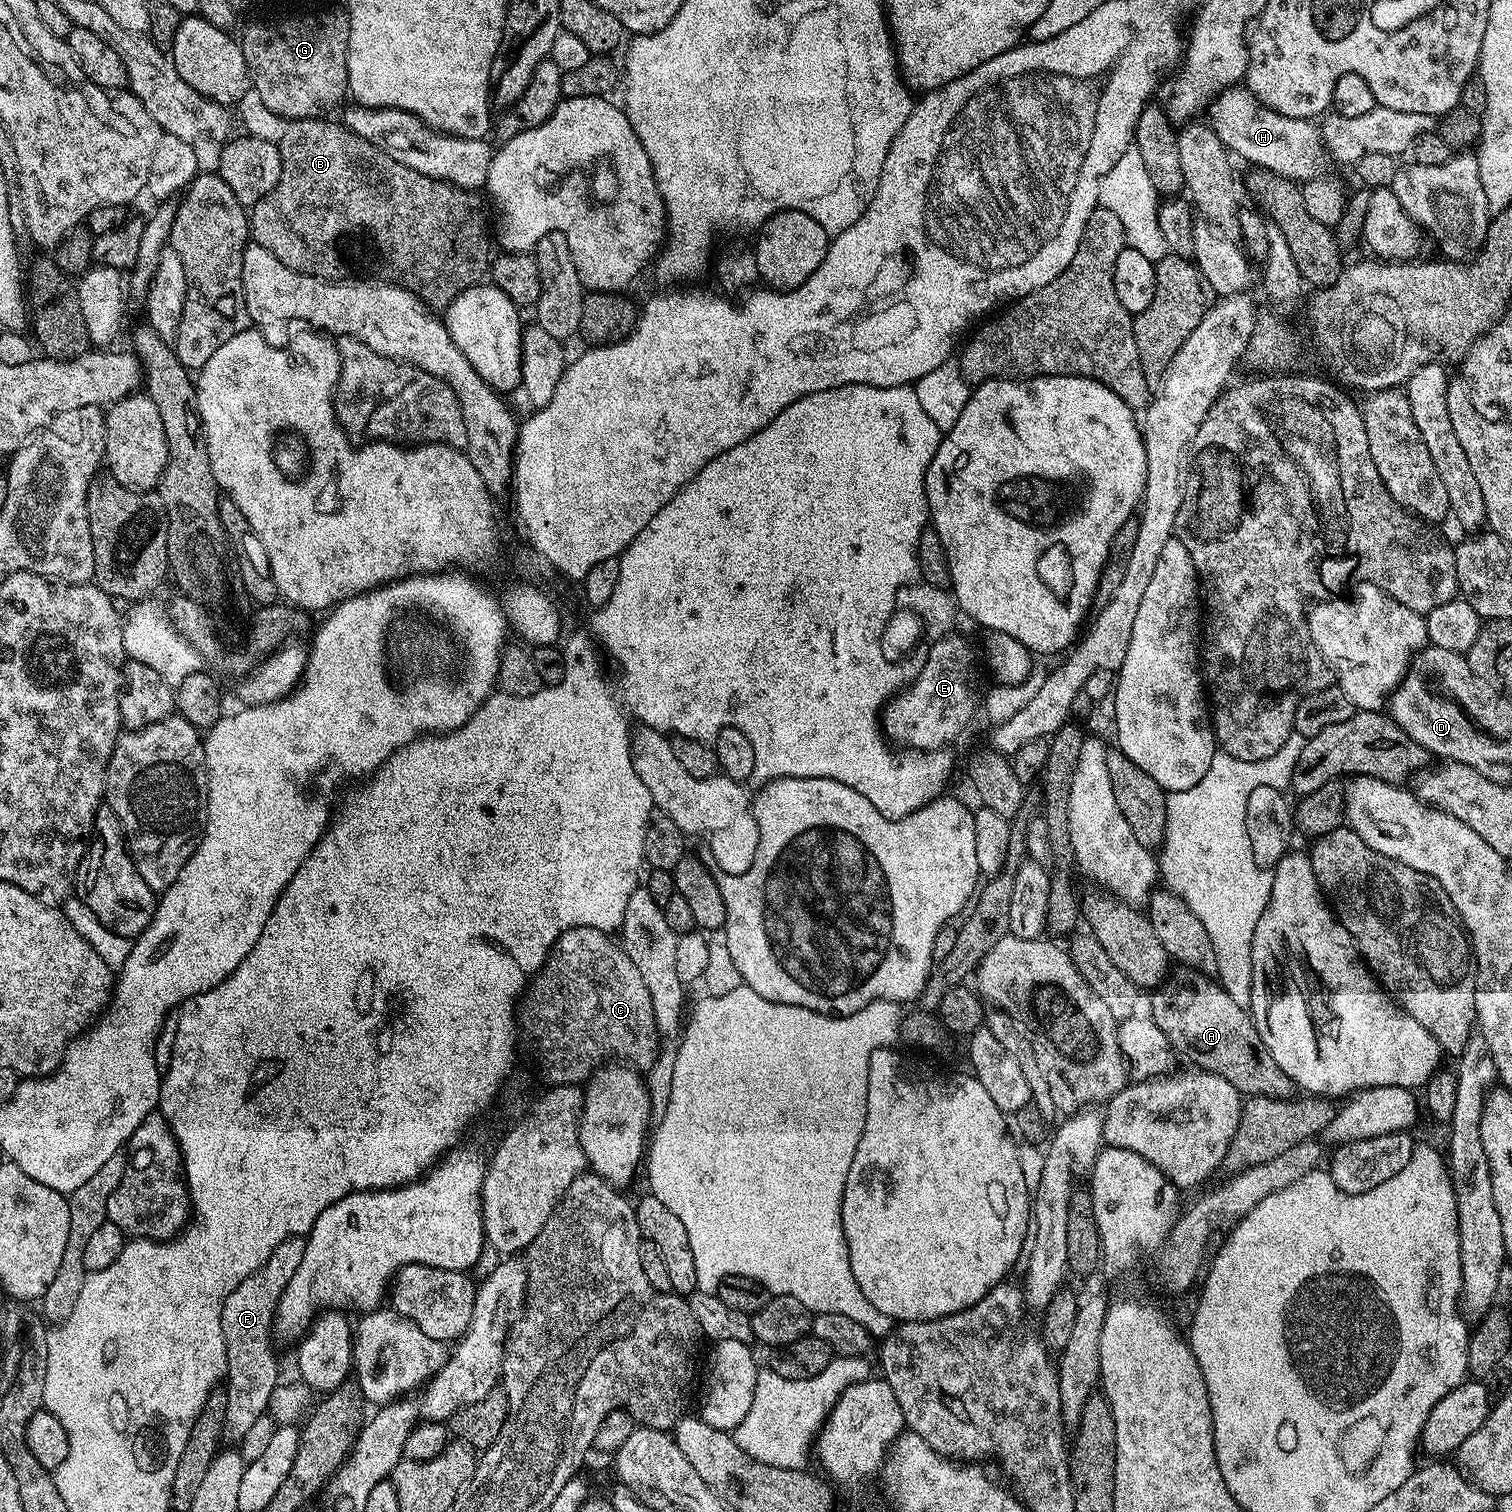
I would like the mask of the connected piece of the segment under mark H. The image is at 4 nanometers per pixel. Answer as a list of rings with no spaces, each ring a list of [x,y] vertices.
[[[1231,86],[1220,92],[1207,107],[1206,120],[1229,153],[1240,155],[1257,169],[1276,176],[1307,182],[1325,175],[1324,167],[1330,164],[1321,129],[1317,125],[1315,128],[1312,120],[1286,118],[1270,110],[1247,87]]]

